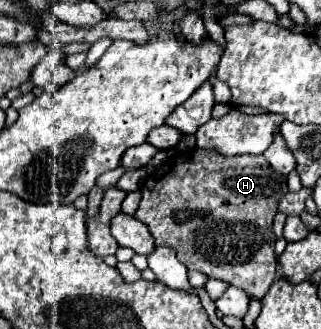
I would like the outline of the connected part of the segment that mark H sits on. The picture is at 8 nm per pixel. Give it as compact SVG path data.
M192 150L188 156L178 156L170 162L168 172L164 176L148 178L142 182L142 192L152 192L150 198L142 198L136 218L150 228L156 246L170 246L176 250L178 260L188 270L198 270L208 274L210 278L218 278L230 282L236 288L248 292L250 298L262 298L276 276L276 256L272 234L272 220L278 212L278 200L288 192L286 178L276 174L268 166L264 156L218 156L210 150Z

